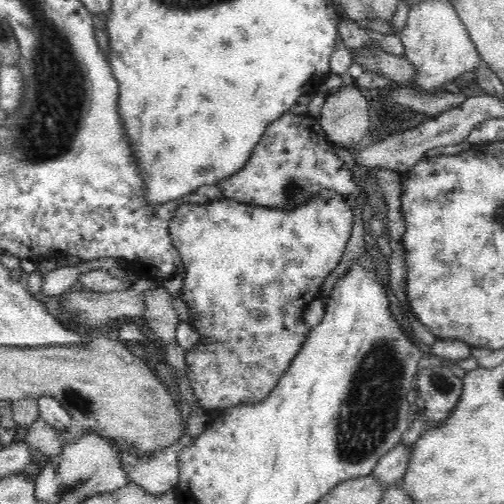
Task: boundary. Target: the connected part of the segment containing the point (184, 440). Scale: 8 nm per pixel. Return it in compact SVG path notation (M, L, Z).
M189 434L182 435L177 443L166 447L156 458L139 458L129 448L118 444L120 463L132 482L150 495L161 496L175 490L179 484L178 454L193 442Z

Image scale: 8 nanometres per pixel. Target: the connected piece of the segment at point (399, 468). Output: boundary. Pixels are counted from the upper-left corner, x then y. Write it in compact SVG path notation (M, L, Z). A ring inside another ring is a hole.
M401 442L396 444L392 450L388 450L379 460L379 463L372 469L371 475L380 480L382 487L398 485L401 478L407 471L411 445L406 446Z

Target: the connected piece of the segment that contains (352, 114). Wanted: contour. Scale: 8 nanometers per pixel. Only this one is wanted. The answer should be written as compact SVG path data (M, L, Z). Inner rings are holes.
M342 86L338 92L326 96L318 122L324 129L328 141L354 152L358 149L362 138L368 134L368 126L370 126L368 109L368 100L359 89L356 89L355 86Z

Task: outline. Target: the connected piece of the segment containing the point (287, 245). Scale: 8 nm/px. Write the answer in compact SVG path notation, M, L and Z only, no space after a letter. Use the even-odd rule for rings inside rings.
M333 190L318 192L306 204L302 204L302 206L298 206L294 210L266 208L236 202L226 197L212 199L204 204L184 203L174 210L173 217L170 219L169 233L186 269L183 287L179 294L183 301L187 303L187 306L191 308L191 312L193 312L194 319L188 324L197 330L201 336L205 337L203 345L186 351L186 370L189 371L188 379L194 390L194 395L196 395L199 405L204 410L216 412L238 403L260 402L268 398L270 392L276 388L278 380L282 378L284 372L290 367L292 360L296 358L296 354L302 348L302 343L306 340L308 331L311 329L302 322L302 313L312 300L319 298L322 282L340 264L340 260L344 256L344 248L346 248L346 244L350 240L352 222L354 222L354 212L350 207L350 202Z

